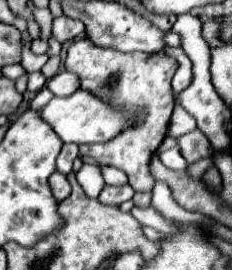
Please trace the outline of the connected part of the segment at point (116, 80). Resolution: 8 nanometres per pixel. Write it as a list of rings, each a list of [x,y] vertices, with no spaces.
[[[88,37],[76,39],[68,47],[68,57],[64,61],[66,69],[80,77],[80,89],[90,91],[104,103],[116,107],[126,115],[136,115],[138,111],[144,113],[142,123],[124,129],[114,139],[100,143],[100,145],[80,145],[80,157],[88,157],[98,165],[112,165],[122,169],[134,191],[152,191],[154,177],[150,175],[150,159],[168,135],[168,123],[174,107],[174,95],[170,81],[178,67],[176,59],[166,55],[164,51],[158,53],[122,53],[112,47],[96,47]]]

